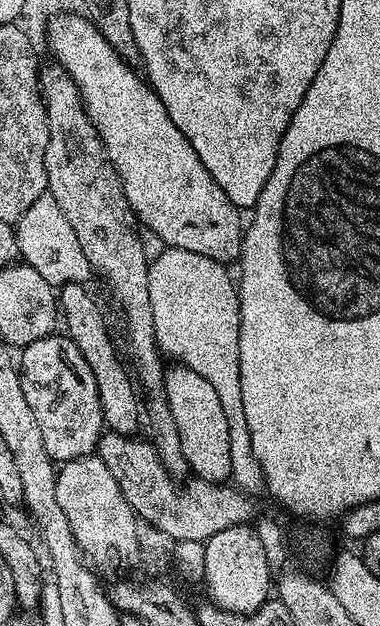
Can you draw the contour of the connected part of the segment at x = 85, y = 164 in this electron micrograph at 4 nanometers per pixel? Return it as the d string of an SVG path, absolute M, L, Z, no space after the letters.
M44 65L39 71L39 89L43 91L49 124L49 144L45 148L47 193L57 200L73 232L77 232L81 252L85 252L85 260L89 260L92 271L107 281L116 304L123 309L127 350L135 361L133 374L145 395L145 426L151 429L152 434L149 441L171 477L183 480L188 477L189 467L185 452L181 452L181 436L173 421L173 412L169 412L163 379L165 358L155 342L153 308L149 308L149 254L143 251L140 227L129 200L125 200L121 180L107 158L103 137L85 112L79 84L72 80L63 66L50 65Z

